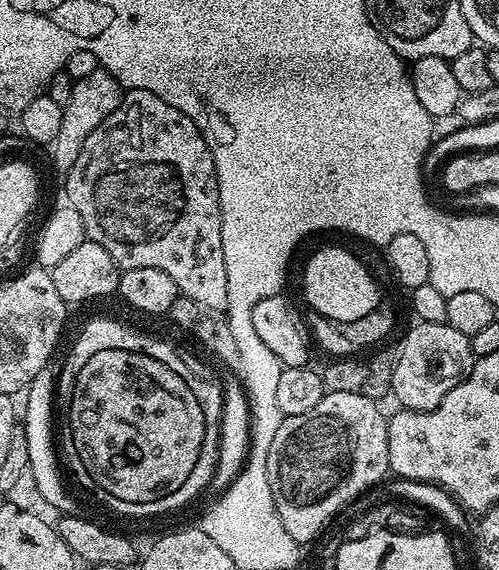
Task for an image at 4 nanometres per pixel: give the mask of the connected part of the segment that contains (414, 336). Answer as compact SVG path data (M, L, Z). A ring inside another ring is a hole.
M418 321L402 337L398 345L398 354L393 354L392 379L390 393L399 401L402 409L411 409L417 413L428 413L435 409L466 378L476 358L470 349L470 339L456 331L456 327L440 323Z

